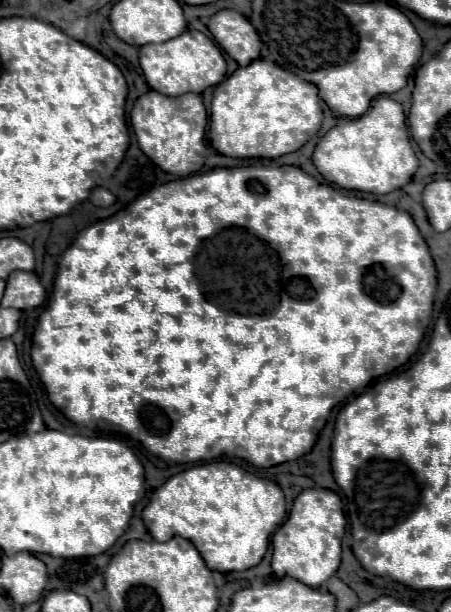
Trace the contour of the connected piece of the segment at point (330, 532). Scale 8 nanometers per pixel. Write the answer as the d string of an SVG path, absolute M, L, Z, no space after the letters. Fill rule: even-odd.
M327 488L303 490L289 512L287 522L273 534L271 568L277 578L291 576L317 588L325 584L339 568L341 562L341 538L345 534L345 514L341 498Z

